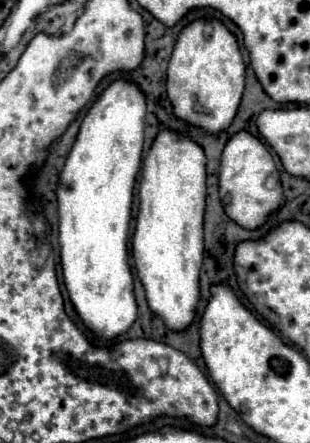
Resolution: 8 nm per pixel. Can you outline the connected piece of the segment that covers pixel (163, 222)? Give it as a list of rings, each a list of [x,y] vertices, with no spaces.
[[[163,130],[157,134],[149,154],[145,156],[143,160],[143,178],[141,178],[141,184],[139,184],[139,216],[137,216],[137,224],[135,224],[135,234],[133,234],[133,258],[135,258],[135,268],[137,268],[137,274],[145,286],[145,294],[147,294],[147,302],[149,302],[149,308],[159,314],[165,324],[171,328],[171,330],[183,330],[185,326],[191,324],[193,316],[195,316],[195,306],[199,302],[199,270],[201,270],[201,262],[203,262],[203,212],[205,212],[205,154],[203,150],[191,142],[189,138],[185,136],[177,136],[175,132],[169,132],[169,130]]]

